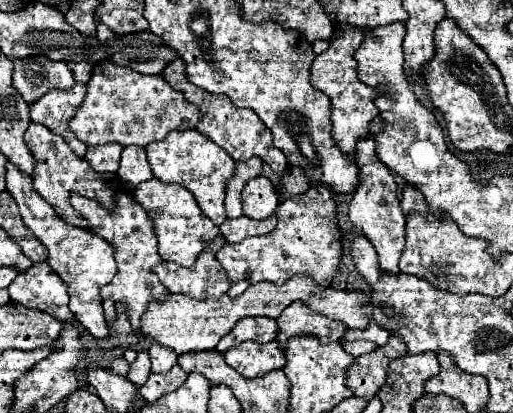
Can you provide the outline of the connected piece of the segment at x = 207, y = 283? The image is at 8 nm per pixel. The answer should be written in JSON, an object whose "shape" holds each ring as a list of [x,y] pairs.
{"shape":[[[223,237],[213,240],[191,268],[183,268],[173,262],[163,262],[155,266],[155,274],[173,294],[185,294],[197,300],[221,298],[229,290],[229,282],[219,262],[215,260],[215,254],[225,242]]]}

